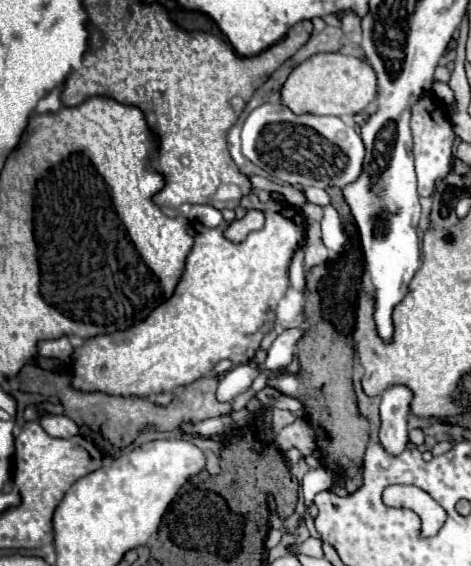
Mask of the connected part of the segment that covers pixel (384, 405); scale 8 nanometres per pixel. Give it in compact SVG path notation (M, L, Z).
M405 386L387 388L381 396L381 426L379 426L379 442L391 454L399 456L407 448L407 418L411 392Z

